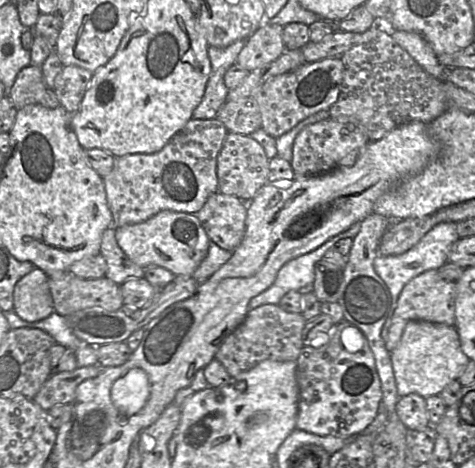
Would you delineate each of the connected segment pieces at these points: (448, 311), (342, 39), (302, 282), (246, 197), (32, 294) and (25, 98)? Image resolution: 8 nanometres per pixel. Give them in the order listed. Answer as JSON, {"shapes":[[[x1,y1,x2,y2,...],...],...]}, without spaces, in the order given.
{"shapes":[[[437,269,424,271,408,281,398,297,391,322,384,322,381,330,386,349,391,352,397,346,410,320,424,320,455,326,455,294,456,282,444,280]],[[375,18,372,26,363,33,336,30,319,42,308,42,300,50,306,63,330,57,341,57,351,47,375,37,379,30,392,34,394,28,389,18]],[[352,224,347,232,339,233,317,249,285,263,279,270,274,283,250,300,248,311,264,304,278,304,289,291,298,291,302,295,306,291,312,291,316,263,322,260,325,252,332,248,337,241,343,238,353,239,360,230,360,224]],[[228,132,217,157,218,191,247,203,268,183,269,159,264,148,250,135]],[[34,268,16,283,13,310,26,322,39,322,54,312,48,275,45,272]],[[29,65,18,73,9,97,14,108,19,110,27,105,39,103,46,89,42,68]]]}

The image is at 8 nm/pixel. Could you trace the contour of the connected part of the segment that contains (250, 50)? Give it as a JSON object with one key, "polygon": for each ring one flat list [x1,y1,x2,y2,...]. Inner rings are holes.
{"polygon":[[264,22,247,40,239,53,236,65,252,72,277,58,286,51,283,26]]}

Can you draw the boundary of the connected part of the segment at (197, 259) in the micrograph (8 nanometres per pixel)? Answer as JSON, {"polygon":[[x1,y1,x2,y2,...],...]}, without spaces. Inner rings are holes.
{"polygon":[[164,210,148,220,114,227,115,238,124,254,144,270,160,266,174,276,193,276,206,257,211,240,195,214]]}

